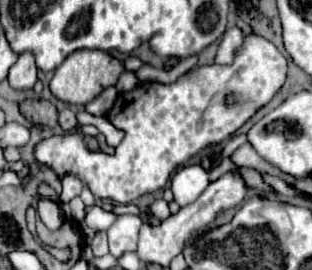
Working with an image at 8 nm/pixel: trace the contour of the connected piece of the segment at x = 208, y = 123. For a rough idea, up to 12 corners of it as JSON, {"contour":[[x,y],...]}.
{"contour":[[249,35],[231,65],[121,93],[115,155],[83,133],[35,157],[115,203],[235,133],[285,83],[287,59]]}

